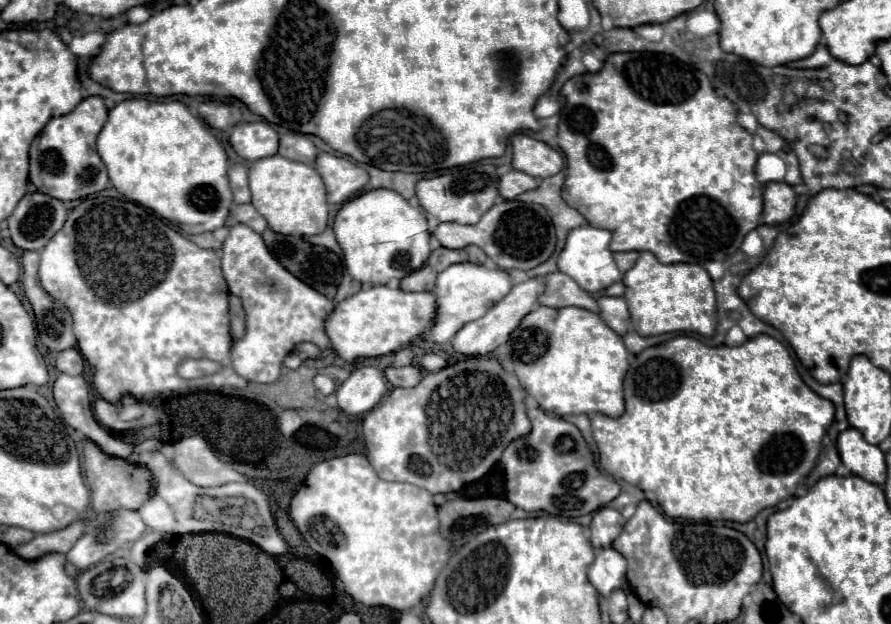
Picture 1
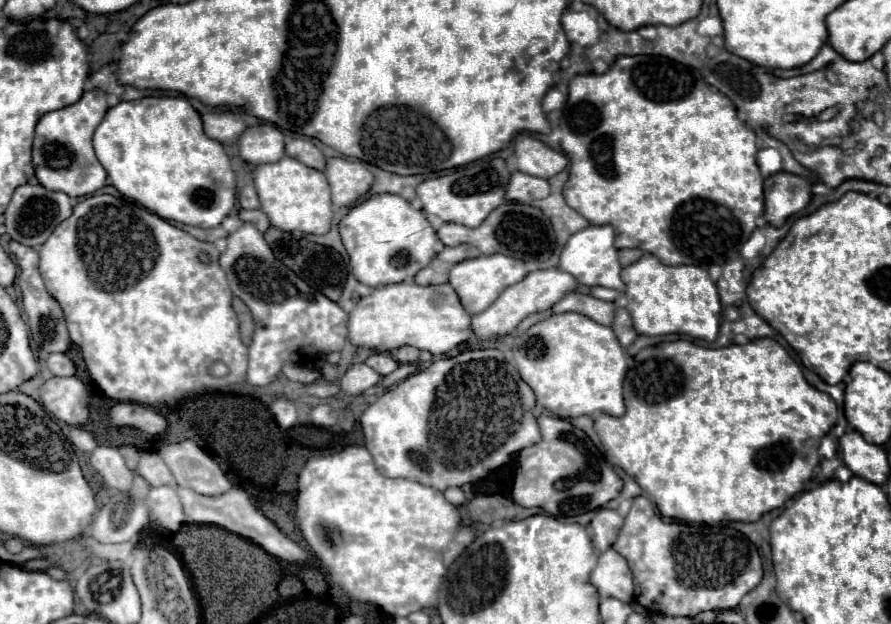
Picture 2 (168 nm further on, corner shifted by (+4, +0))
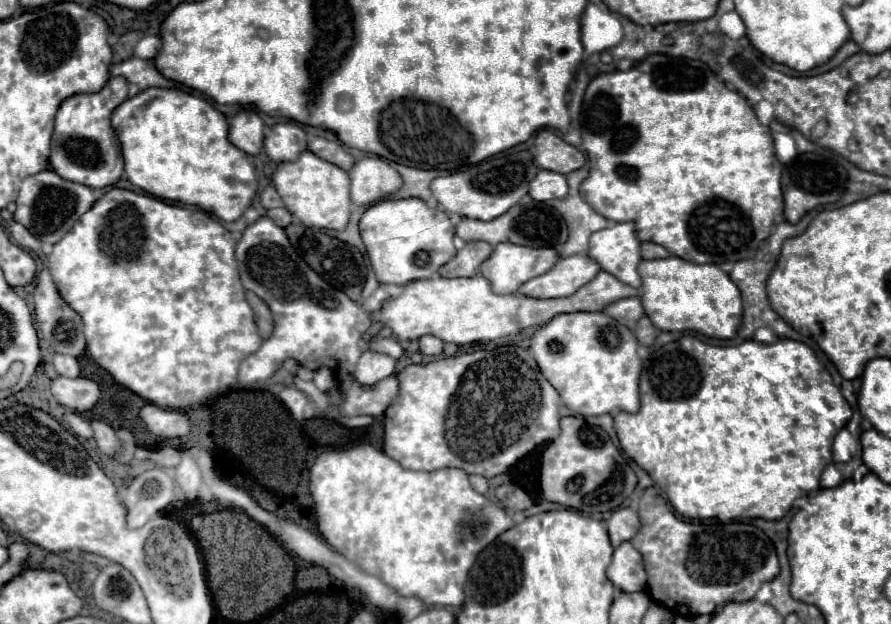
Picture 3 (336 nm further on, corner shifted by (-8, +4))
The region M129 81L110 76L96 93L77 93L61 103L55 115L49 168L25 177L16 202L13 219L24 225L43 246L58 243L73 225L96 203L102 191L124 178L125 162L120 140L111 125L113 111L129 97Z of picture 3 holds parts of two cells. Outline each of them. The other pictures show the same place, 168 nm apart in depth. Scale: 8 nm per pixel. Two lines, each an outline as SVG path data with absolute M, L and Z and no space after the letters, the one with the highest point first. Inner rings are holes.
M110 76L96 93L77 93L61 103L55 115L49 166L60 177L87 185L98 192L112 188L124 178L125 162L120 140L111 125L113 111L129 97L129 81L122 76Z
M49 167L45 171L24 178L16 202L13 203L13 207L16 207L12 209L13 219L24 225L43 246L46 246L46 243L51 246L61 241L76 221L96 203L99 196L97 190L81 183L67 181Z

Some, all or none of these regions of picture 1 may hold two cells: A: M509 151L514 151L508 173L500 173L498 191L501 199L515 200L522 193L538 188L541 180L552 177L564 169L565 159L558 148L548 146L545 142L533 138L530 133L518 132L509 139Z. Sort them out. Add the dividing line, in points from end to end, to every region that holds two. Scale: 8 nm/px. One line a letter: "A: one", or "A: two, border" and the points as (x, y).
A: two, border (510, 167), (512, 166), (517, 170), (527, 172), (540, 180)

